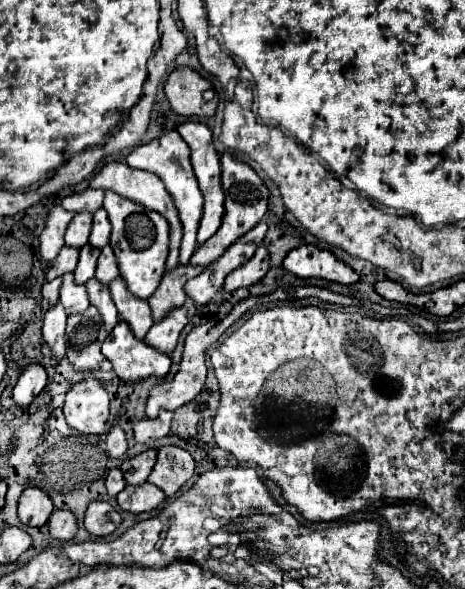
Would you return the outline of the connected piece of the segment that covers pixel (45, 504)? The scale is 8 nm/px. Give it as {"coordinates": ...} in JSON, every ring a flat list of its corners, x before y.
{"coordinates":[[29,487,19,497,19,521,29,527,41,527,49,521,53,503,41,489]]}

